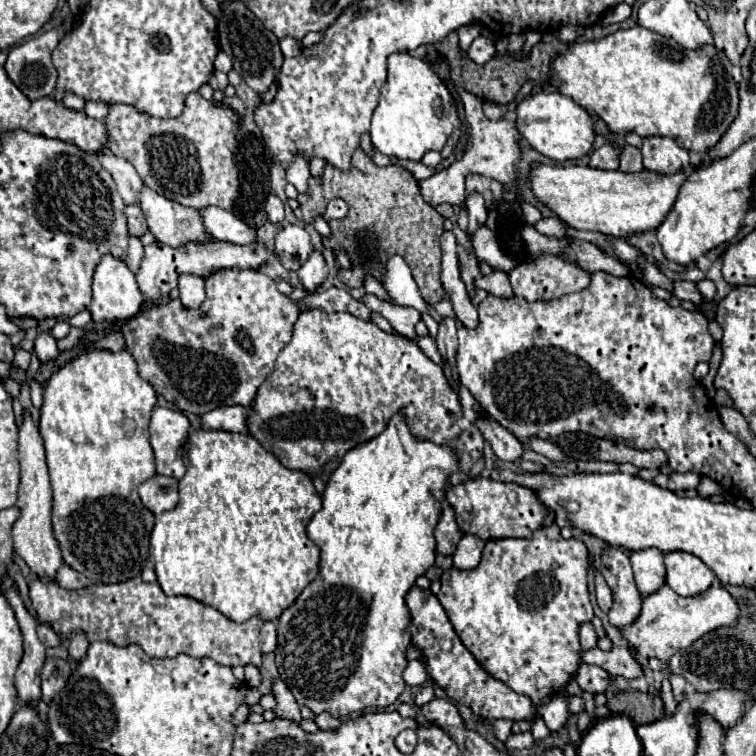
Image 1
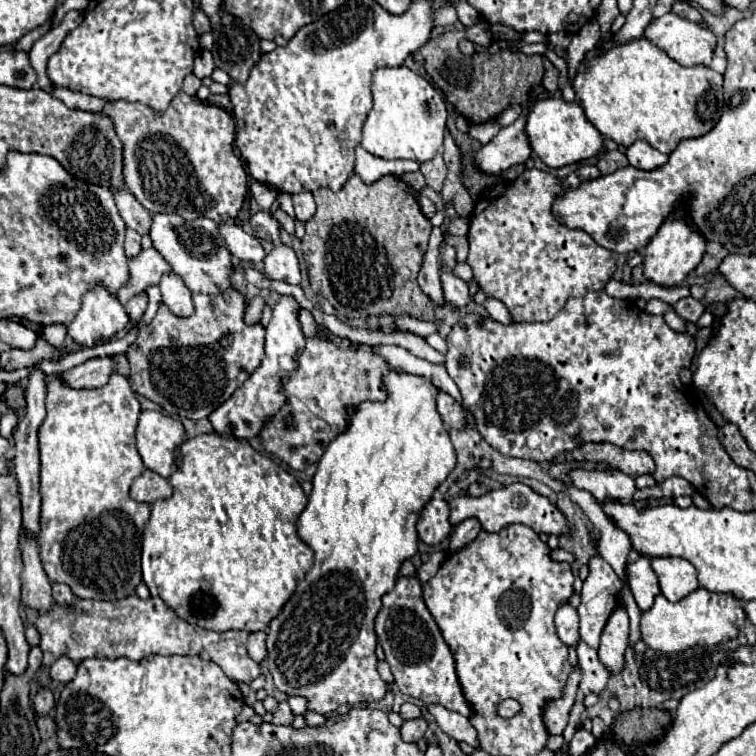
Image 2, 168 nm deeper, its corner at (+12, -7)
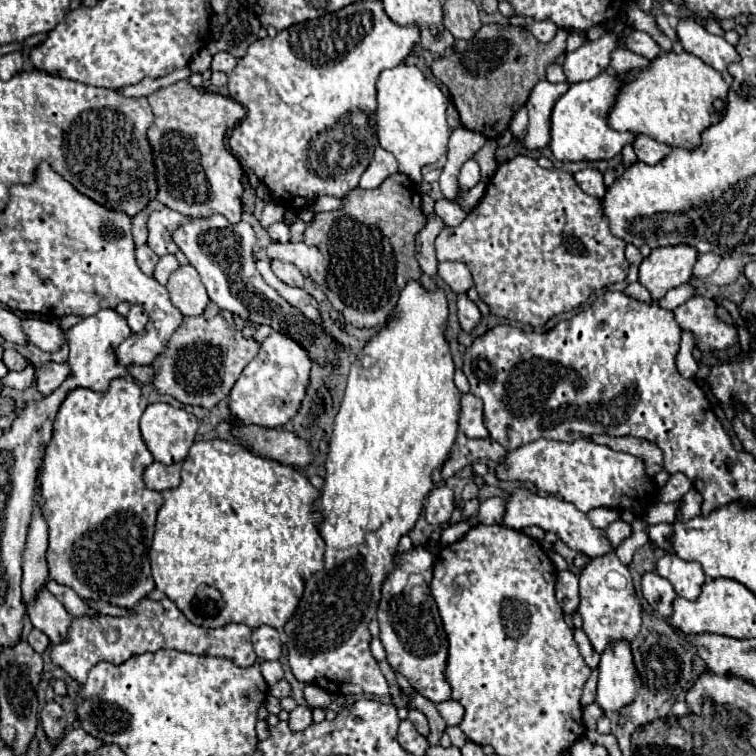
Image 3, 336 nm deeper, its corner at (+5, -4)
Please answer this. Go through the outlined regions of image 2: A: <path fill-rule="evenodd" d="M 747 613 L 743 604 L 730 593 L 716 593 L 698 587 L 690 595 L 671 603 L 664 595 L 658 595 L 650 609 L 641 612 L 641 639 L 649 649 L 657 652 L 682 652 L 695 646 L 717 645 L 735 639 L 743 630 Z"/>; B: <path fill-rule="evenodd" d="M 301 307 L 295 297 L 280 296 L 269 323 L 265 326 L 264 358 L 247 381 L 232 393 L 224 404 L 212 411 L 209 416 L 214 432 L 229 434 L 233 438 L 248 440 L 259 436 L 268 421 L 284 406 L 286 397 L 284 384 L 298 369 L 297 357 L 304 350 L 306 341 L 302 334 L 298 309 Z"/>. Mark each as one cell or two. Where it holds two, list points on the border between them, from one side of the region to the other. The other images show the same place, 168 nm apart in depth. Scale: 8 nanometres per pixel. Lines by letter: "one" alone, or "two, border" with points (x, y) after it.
A: one
B: one

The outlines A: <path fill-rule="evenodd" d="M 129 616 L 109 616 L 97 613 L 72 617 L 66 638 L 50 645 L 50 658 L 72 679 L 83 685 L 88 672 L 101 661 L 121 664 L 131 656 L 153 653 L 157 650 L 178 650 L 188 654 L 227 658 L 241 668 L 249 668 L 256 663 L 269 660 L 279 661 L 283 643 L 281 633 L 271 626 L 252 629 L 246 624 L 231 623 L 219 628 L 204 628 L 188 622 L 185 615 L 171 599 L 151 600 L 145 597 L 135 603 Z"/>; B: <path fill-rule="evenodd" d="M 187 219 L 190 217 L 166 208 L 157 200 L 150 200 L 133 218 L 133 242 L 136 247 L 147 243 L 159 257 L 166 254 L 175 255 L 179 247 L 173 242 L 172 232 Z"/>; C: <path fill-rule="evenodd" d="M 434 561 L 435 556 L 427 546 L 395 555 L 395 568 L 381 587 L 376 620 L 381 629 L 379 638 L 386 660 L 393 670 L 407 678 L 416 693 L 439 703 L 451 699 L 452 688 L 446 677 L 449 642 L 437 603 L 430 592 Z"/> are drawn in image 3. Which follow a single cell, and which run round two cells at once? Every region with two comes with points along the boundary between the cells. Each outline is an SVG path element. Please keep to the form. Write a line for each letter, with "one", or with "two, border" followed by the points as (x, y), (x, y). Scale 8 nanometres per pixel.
A: two, border (253, 629), (251, 632), (252, 650), (259, 661)
B: two, border (165, 207), (154, 209), (146, 218), (146, 229), (148, 231), (146, 242)
C: one

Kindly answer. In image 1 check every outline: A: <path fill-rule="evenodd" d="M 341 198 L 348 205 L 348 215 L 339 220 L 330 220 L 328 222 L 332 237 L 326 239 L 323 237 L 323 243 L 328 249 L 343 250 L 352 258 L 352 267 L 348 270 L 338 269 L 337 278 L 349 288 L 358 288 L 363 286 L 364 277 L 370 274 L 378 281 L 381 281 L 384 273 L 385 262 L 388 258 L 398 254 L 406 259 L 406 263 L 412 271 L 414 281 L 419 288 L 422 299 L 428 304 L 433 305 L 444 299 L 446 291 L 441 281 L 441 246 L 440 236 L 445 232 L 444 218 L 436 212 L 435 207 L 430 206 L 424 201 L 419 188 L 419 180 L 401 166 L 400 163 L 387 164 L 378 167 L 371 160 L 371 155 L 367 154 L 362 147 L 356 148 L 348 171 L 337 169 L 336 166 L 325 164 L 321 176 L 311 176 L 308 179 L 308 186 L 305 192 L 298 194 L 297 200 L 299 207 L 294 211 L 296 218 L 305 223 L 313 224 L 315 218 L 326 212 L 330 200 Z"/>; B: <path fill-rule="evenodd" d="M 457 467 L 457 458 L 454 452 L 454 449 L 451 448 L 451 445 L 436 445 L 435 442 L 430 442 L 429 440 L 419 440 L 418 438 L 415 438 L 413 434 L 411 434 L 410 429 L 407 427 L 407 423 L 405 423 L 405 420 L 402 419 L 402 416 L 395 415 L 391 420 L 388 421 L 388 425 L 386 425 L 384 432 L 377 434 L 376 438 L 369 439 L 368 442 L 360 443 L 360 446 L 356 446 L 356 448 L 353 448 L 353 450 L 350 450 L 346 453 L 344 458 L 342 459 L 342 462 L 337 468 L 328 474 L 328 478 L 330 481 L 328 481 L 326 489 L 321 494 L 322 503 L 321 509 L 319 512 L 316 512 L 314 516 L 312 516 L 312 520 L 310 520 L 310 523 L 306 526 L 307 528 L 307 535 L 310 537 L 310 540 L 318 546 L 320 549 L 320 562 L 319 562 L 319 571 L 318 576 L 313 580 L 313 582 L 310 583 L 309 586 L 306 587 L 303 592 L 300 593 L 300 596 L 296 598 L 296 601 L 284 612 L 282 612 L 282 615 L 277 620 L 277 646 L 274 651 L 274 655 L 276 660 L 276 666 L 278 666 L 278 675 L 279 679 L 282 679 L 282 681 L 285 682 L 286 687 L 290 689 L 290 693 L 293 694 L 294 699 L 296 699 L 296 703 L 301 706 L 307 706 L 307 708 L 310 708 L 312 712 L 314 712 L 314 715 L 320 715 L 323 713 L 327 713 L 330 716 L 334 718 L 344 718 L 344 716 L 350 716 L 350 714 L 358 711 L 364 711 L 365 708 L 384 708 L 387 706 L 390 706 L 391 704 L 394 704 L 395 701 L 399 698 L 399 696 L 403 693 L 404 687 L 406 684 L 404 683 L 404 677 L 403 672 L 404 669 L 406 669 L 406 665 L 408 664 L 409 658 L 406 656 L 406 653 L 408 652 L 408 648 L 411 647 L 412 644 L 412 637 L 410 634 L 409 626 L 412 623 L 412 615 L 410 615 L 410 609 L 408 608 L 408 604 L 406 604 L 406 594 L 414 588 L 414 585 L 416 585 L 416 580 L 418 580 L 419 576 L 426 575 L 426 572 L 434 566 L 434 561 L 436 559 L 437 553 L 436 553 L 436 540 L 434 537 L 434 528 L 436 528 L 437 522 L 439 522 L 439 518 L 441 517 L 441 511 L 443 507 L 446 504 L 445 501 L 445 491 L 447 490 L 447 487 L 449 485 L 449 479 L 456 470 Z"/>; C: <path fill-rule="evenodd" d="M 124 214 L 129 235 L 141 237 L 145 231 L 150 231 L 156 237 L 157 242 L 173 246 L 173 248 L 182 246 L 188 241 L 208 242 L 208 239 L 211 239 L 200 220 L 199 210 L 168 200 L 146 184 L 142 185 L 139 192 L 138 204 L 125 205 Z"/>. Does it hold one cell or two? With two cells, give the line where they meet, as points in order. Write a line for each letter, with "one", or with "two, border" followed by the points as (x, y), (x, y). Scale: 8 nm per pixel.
A: one
B: one
C: two, border (137, 204), (144, 216), (147, 230)

